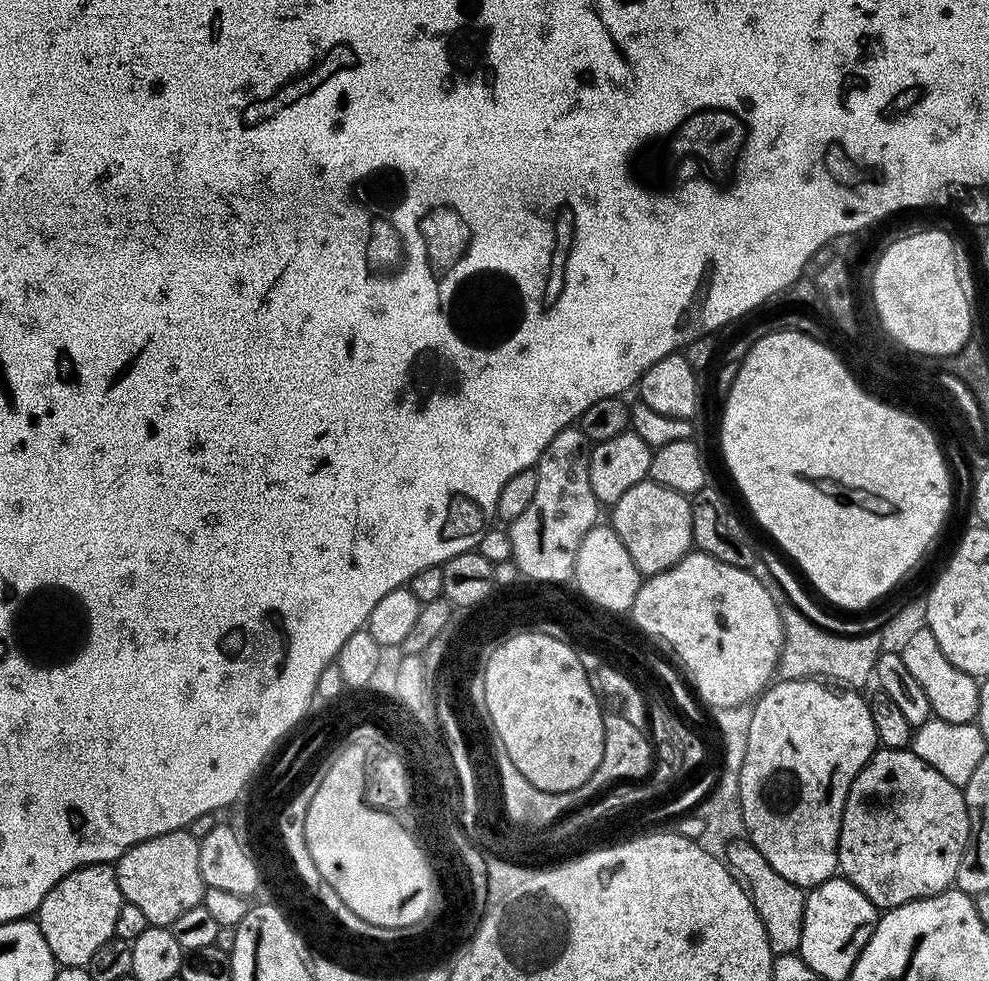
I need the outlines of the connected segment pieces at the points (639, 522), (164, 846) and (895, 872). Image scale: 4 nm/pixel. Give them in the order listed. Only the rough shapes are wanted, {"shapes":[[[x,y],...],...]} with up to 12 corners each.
{"shapes":[[[650,478],[611,505],[641,577],[693,551],[689,497]],[[167,832],[115,861],[149,925],[203,904],[200,841]],[[881,747],[848,791],[838,872],[880,910],[953,887],[964,793]]]}

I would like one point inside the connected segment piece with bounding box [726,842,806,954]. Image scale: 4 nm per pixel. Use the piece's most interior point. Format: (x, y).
(780, 904)

